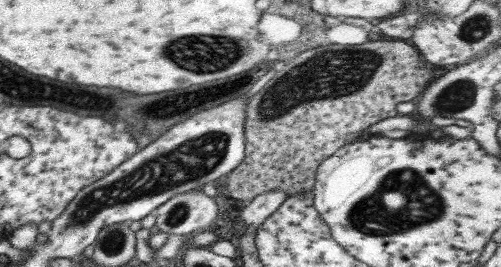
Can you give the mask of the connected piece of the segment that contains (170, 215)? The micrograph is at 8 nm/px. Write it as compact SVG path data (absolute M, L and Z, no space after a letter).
M194 189L172 196L153 213L156 215L153 230L167 235L186 235L213 226L218 214L214 199Z

